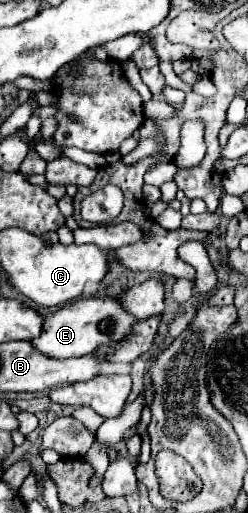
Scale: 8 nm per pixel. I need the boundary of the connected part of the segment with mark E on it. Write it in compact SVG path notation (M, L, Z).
M91 297L91 299L79 299L71 305L61 307L53 315L45 317L43 331L39 337L31 339L31 345L39 349L39 353L55 359L69 359L69 357L83 357L93 353L99 345L121 341L125 335L129 335L135 319L127 315L127 311L121 309L119 299L115 297Z

